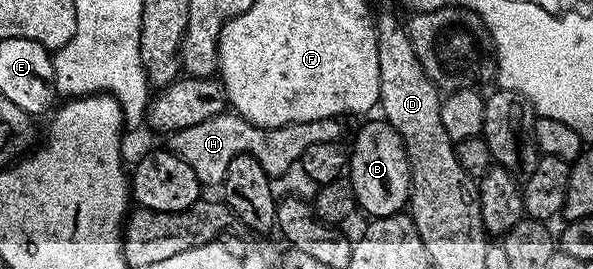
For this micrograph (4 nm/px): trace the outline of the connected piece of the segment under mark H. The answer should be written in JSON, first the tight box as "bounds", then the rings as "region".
{"bounds":[168,113,342,185],"region":[[[226,113],[211,117],[211,121],[202,121],[200,125],[191,125],[191,129],[175,131],[168,136],[168,150],[174,151],[199,177],[202,185],[209,183],[224,184],[229,174],[231,161],[240,155],[251,154],[261,163],[261,168],[271,177],[280,177],[300,160],[301,154],[310,145],[319,145],[319,141],[338,142],[342,137],[340,122],[337,119],[320,119],[306,123],[292,123],[286,127],[256,127],[246,121],[242,115]]]}

